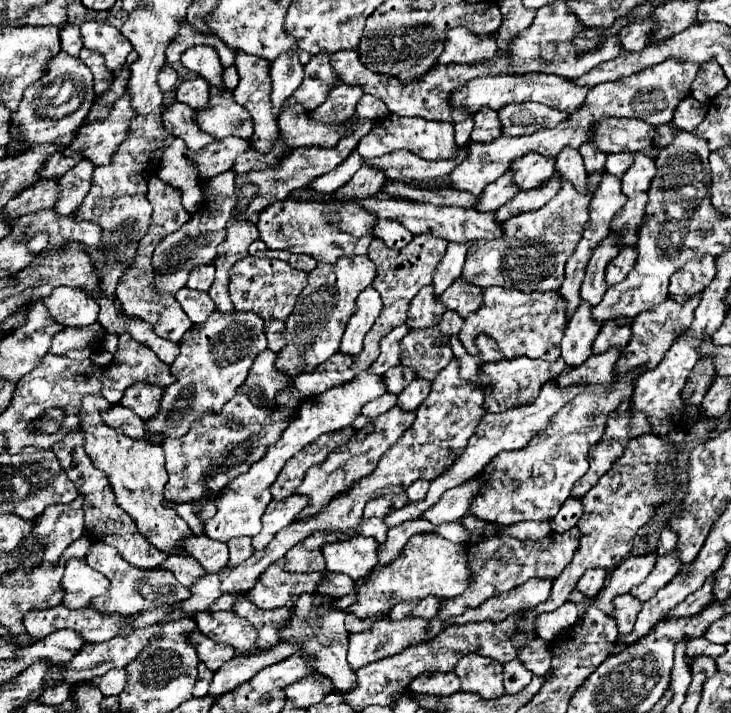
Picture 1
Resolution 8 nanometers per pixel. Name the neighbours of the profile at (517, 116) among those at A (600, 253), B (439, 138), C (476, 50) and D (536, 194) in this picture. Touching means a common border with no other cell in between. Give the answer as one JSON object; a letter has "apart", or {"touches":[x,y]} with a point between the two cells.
{"A":"apart","B":"apart","C":"apart","D":"apart"}

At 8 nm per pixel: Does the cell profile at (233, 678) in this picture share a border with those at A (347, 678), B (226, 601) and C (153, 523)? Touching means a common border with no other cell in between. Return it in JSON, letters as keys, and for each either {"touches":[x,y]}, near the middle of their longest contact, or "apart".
{"A":{"touches":[293,642]},"B":"apart","C":"apart"}

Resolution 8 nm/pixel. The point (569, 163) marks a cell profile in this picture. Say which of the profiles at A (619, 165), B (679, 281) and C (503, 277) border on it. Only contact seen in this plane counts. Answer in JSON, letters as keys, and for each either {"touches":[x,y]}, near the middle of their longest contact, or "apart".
{"A":"apart","B":"apart","C":{"touches":[575,187]}}

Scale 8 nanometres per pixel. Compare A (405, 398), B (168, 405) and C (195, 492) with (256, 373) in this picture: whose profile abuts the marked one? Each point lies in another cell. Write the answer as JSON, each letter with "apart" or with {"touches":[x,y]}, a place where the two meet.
{"A":"apart","B":{"touches":[250,367]},"C":{"touches":[250,399]}}

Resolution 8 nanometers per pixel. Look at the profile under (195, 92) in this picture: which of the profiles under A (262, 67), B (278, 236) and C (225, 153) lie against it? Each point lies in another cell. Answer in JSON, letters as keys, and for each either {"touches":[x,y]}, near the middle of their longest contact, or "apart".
{"A":"apart","B":"apart","C":"apart"}

